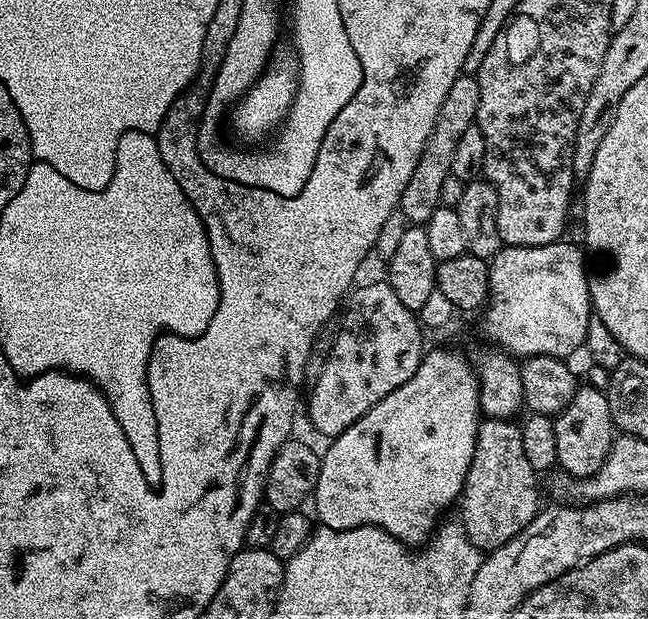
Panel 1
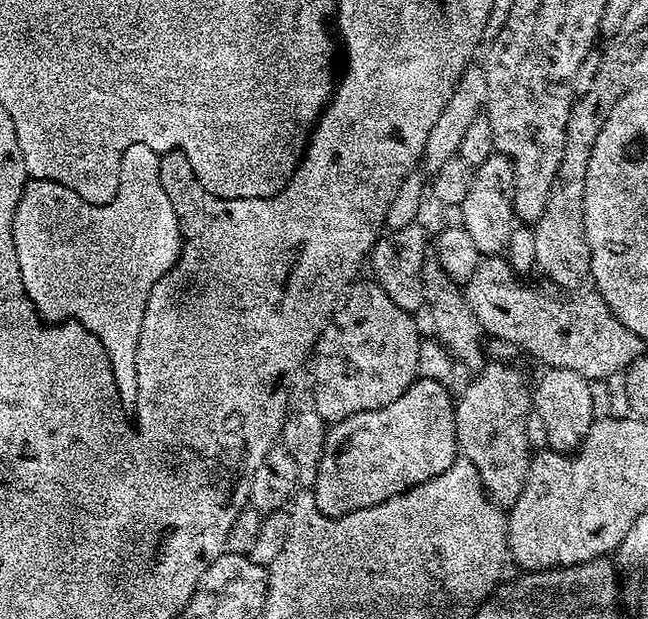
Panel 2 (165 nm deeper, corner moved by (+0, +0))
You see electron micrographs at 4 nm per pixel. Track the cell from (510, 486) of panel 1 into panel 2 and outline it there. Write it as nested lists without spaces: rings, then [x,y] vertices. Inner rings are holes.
[[[508,362],[495,363],[489,363],[483,371],[473,375],[476,377],[465,386],[464,393],[455,401],[456,443],[462,449],[463,459],[474,462],[480,481],[487,488],[489,496],[501,508],[508,510],[514,502],[518,502],[518,494],[522,494],[522,486],[526,486],[530,462],[534,455],[532,443],[528,441],[528,419],[534,410],[533,389],[530,387],[530,380],[528,384],[527,378],[518,369],[512,368],[516,366]]]

